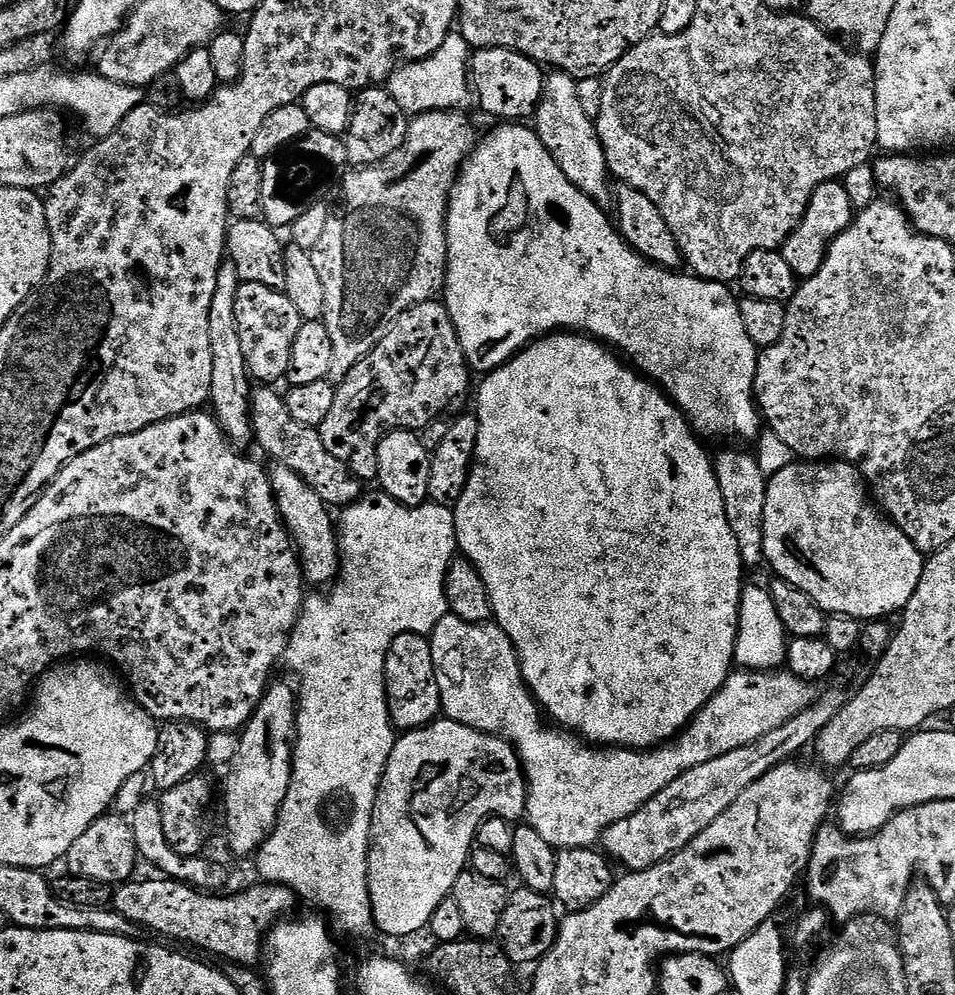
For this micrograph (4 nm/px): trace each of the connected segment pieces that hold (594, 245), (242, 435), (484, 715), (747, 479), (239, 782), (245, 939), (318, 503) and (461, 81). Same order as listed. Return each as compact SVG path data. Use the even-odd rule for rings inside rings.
M504 122L496 127L500 128L494 129L485 140L483 137L482 143L468 157L468 163L461 168L460 178L456 182L448 207L446 303L469 369L473 373L480 372L479 374L492 372L513 360L529 344L561 330L568 334L583 334L611 346L621 357L631 361L635 371L659 386L664 395L688 417L693 429L701 437L737 436L740 440L754 439L760 432L760 424L762 428L762 413L756 397L756 371L760 366L761 353L746 330L746 322L740 313L740 300L731 292L731 287L728 284L718 284L714 280L702 280L695 274L679 276L679 271L659 268L652 261L645 260L625 242L619 227L613 221L612 224L608 221L607 214L600 209L603 207L590 199L585 192L575 188L570 178L562 174L558 162L554 162L550 150L546 150L538 133L520 122Z
M230 262L220 266L218 286L214 292L214 302L210 306L210 354L214 358L214 374L212 375L211 407L214 409L220 428L228 435L229 440L237 446L244 446L252 435L252 394L253 381L248 375L246 357L242 355L242 338L238 338L236 325L236 295L241 280Z
M449 614L442 618L442 622L438 622L436 629L430 633L430 639L443 715L462 726L470 726L479 732L487 732L507 740L515 748L516 755L524 766L529 786L527 823L534 830L538 830L538 834L542 834L542 838L546 838L546 842L550 842L557 850L593 847L608 828L640 811L643 804L650 803L659 792L666 790L666 786L670 786L670 782L694 770L694 766L702 766L702 762L722 758L722 754L730 754L732 750L750 746L760 738L766 738L766 734L778 730L780 726L786 726L786 722L802 714L818 699L817 689L813 685L799 680L787 670L736 670L729 676L722 690L693 717L691 724L676 739L651 750L589 746L581 737L559 726L544 724L542 709L529 690L528 681L524 679L520 658L516 655L512 639L500 629L499 624L471 624Z
M728 448L725 452L715 453L714 467L718 486L722 490L722 498L726 502L726 514L730 518L730 526L734 530L734 538L738 538L738 550L742 554L745 569L752 570L765 563L764 558L764 519L766 518L766 490L769 477L764 476L760 464L748 452L739 452L736 448Z
M273 683L264 693L264 700L251 720L239 733L240 745L236 757L230 762L232 773L228 776L228 793L224 796L224 806L228 810L228 844L240 856L251 857L259 852L260 847L268 841L268 835L276 829L278 814L282 810L282 802L286 802L286 794L292 781L292 755L296 742L296 713L298 711L298 692L288 684Z
M136 878L119 885L114 892L114 911L122 914L122 918L130 918L130 922L139 924L141 929L148 931L149 928L168 940L181 940L184 944L193 944L212 956L221 956L222 959L229 960L227 963L232 966L256 966L259 960L261 963L268 933L285 918L291 917L292 907L298 904L296 893L280 884L256 882L253 888L248 888L237 896L207 896L204 893L207 891L199 887L171 878L159 879L140 881Z
M273 463L270 475L276 505L288 527L288 533L296 543L296 551L299 552L304 565L307 583L331 585L340 574L340 542L338 524L334 516L331 516L333 513L329 505L325 504L322 498L318 498L316 491L301 476L294 474L290 466Z
M453 30L446 42L430 58L417 64L397 67L386 82L388 93L402 106L409 117L415 118L424 112L450 112L463 109L470 100L470 49L466 38Z

